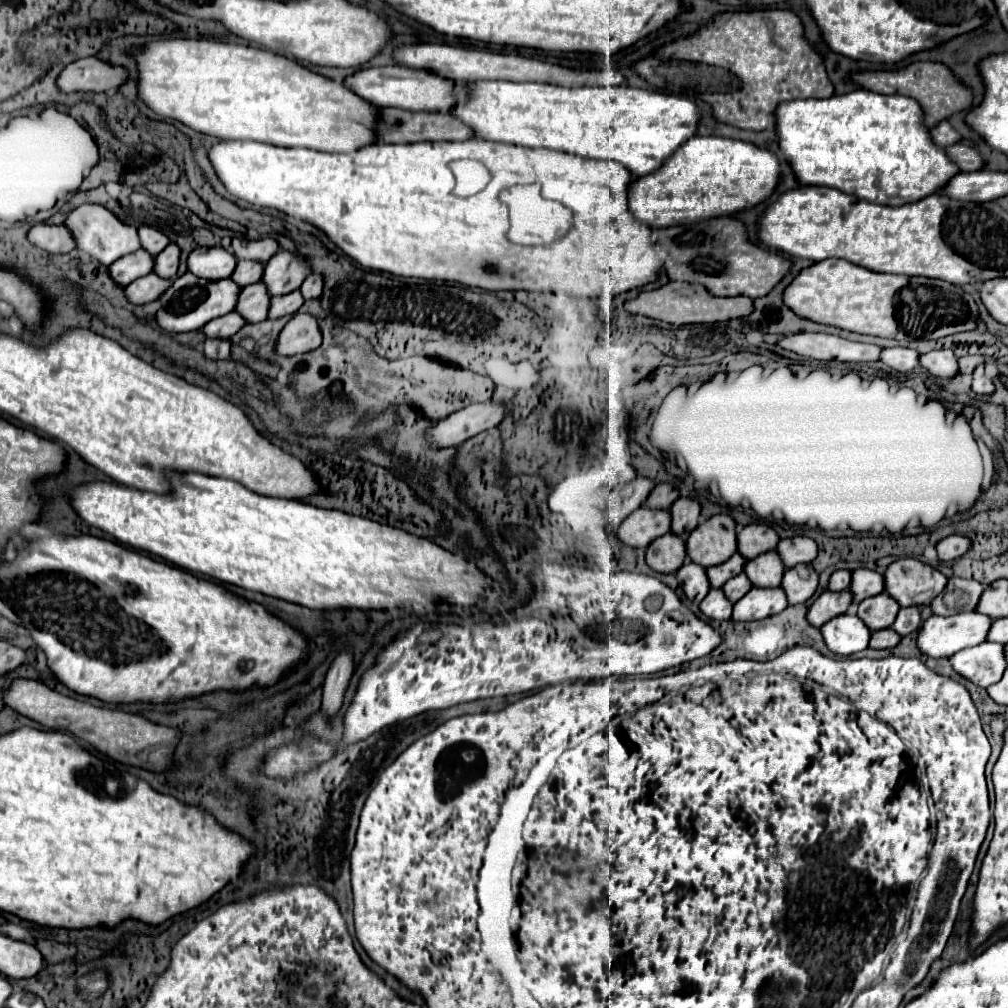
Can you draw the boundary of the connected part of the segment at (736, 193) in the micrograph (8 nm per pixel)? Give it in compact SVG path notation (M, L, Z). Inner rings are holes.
M695 136L683 142L659 170L635 178L629 184L627 198L629 210L639 222L651 228L667 228L755 206L773 192L777 182L779 162L771 152L741 140Z

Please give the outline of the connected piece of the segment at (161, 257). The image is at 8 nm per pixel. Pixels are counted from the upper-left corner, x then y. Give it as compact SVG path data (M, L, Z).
M169 244L161 254L155 256L155 266L153 272L159 274L159 278L173 278L177 274L179 266L179 248L177 244Z

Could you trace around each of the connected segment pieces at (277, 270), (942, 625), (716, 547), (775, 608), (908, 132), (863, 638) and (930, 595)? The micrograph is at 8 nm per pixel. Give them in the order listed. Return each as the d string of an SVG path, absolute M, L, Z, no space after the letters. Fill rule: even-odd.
M277 252L263 270L261 282L267 286L267 294L283 296L301 286L305 280L305 266L291 252Z
M975 612L931 616L917 632L917 646L929 658L949 658L955 652L985 642L991 618Z
M725 514L705 520L687 538L687 558L705 568L729 560L735 552L735 520Z
M751 588L739 602L733 604L731 620L763 620L767 616L779 614L787 608L787 598L779 588Z
M859 88L849 94L835 94L823 100L807 98L781 102L777 110L773 110L773 116L779 150L783 160L793 168L799 184L829 186L863 200L901 206L937 192L953 174L959 172L945 156L943 148L931 142L927 128L921 124L919 104L907 96L883 96Z
M841 614L839 618L831 618L821 626L823 640L833 654L849 656L867 648L871 630L855 616L855 614Z
M913 558L895 560L885 570L885 592L899 602L899 606L929 604L943 588L947 578Z

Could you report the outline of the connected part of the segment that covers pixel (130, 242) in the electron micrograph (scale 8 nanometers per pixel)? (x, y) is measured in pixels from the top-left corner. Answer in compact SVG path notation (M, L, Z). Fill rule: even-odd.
M83 204L83 206L75 208L65 218L63 226L67 226L67 230L71 230L71 236L75 238L75 248L81 252L87 252L95 260L99 260L103 266L109 266L117 258L133 254L135 250L139 250L137 230L133 226L119 222L117 216L113 216L107 208L103 208L99 204Z

